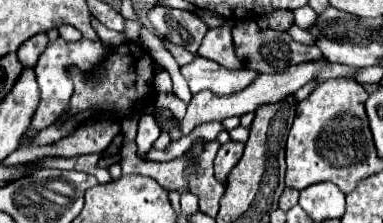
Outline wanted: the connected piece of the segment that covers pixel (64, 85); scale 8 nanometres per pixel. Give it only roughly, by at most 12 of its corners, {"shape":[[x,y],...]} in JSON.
{"shape":[[101,40],[49,42],[35,66],[41,92],[25,136],[35,138],[69,106],[69,68],[93,74]]}

